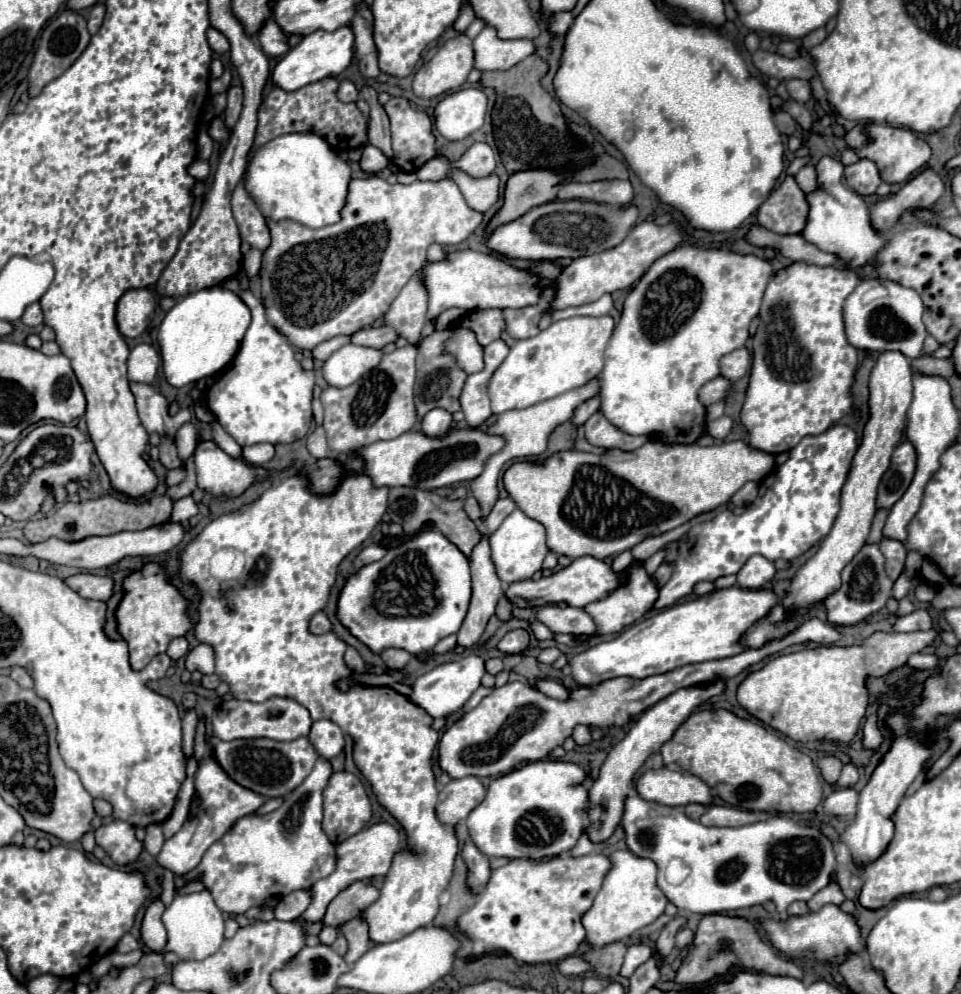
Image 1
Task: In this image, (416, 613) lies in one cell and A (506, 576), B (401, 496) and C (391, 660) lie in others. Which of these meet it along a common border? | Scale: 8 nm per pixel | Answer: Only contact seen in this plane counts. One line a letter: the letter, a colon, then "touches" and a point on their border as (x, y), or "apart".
A: apart
B: touches (450, 540)
C: touches (398, 648)

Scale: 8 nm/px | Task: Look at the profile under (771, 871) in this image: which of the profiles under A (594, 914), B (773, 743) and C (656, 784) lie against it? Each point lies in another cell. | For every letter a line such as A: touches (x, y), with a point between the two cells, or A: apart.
A: touches (656, 868)
B: touches (785, 813)
C: touches (656, 802)

